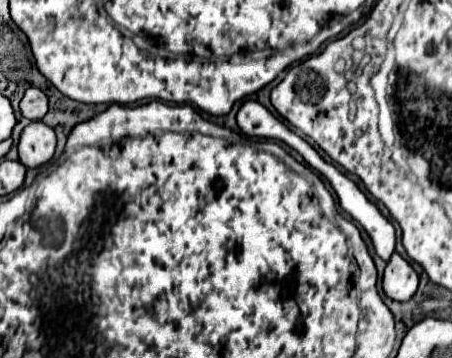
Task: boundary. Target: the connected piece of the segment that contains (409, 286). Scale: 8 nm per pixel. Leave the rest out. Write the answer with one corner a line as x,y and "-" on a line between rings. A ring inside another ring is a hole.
394,253
384,269
382,277
382,289
388,299
392,301
408,301
418,289
418,275
412,269
412,265
402,259
398,253

